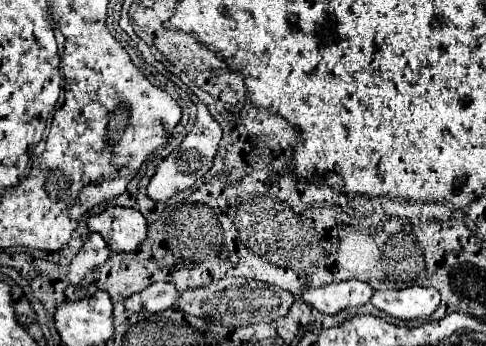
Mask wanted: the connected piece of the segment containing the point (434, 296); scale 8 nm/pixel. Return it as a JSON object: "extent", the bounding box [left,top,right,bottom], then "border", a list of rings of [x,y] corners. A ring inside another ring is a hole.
{"extent":[370,287,440,319],"border":[[[408,287],[402,291],[374,291],[370,303],[396,319],[426,319],[440,305],[440,293],[428,287]]]}

